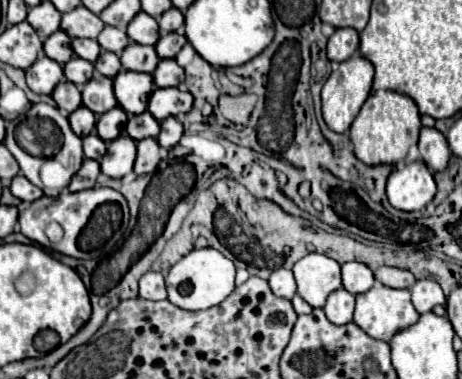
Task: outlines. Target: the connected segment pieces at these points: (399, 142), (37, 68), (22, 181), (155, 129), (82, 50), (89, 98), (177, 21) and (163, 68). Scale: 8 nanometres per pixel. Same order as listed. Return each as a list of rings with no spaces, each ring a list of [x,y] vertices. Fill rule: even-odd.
[[[374,92],[364,102],[360,114],[356,116],[350,128],[350,140],[354,142],[354,154],[368,166],[378,164],[392,164],[406,158],[410,146],[418,142],[420,134],[420,112],[412,98],[398,94],[398,92]]]
[[[40,54],[38,60],[26,70],[28,88],[36,94],[52,94],[58,82],[64,80],[64,68],[56,60]]]
[[[18,174],[12,184],[10,184],[10,190],[16,198],[24,200],[24,202],[34,202],[38,198],[44,196],[44,192],[38,188],[38,186],[32,186],[32,182],[28,182],[28,178],[24,178],[22,174]]]
[[[144,112],[144,114],[136,114],[136,116],[128,116],[126,132],[134,140],[142,140],[142,138],[150,138],[150,136],[156,138],[160,132],[160,124],[150,112]]]
[[[74,38],[72,50],[76,52],[76,56],[80,56],[88,62],[96,62],[96,58],[100,54],[100,44],[96,40],[90,40],[90,38]]]
[[[96,72],[82,90],[82,104],[98,116],[112,110],[118,104],[112,90],[112,78],[106,78]]]
[[[178,8],[166,10],[162,14],[162,18],[160,18],[160,30],[162,30],[162,34],[178,32],[178,30],[182,30],[182,26],[184,26],[184,14]]]
[[[160,60],[154,76],[154,84],[158,88],[170,88],[170,86],[180,86],[184,82],[184,72],[182,66],[176,60]]]

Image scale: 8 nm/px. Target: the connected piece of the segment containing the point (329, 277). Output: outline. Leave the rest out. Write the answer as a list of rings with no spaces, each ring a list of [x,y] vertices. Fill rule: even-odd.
[[[308,254],[292,268],[298,294],[312,306],[322,308],[328,294],[342,288],[340,264],[324,254]]]

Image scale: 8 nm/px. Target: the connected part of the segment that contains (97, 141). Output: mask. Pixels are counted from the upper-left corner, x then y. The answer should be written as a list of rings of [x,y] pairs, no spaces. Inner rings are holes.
[[[88,134],[82,138],[84,140],[84,156],[92,158],[92,160],[100,160],[106,154],[106,142],[96,134]]]

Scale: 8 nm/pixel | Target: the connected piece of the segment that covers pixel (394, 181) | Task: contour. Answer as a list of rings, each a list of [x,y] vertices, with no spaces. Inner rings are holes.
[[[410,162],[394,170],[386,184],[388,202],[404,212],[422,210],[436,194],[436,182],[424,162]]]

